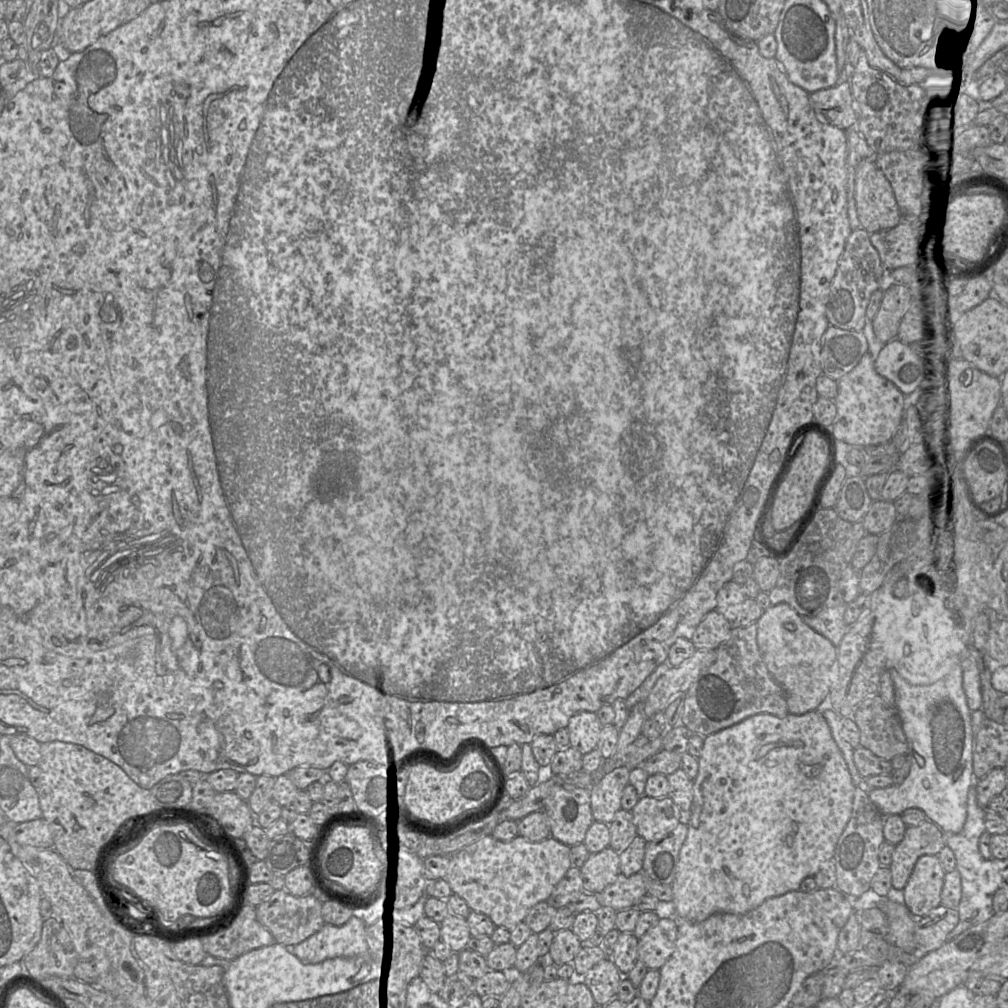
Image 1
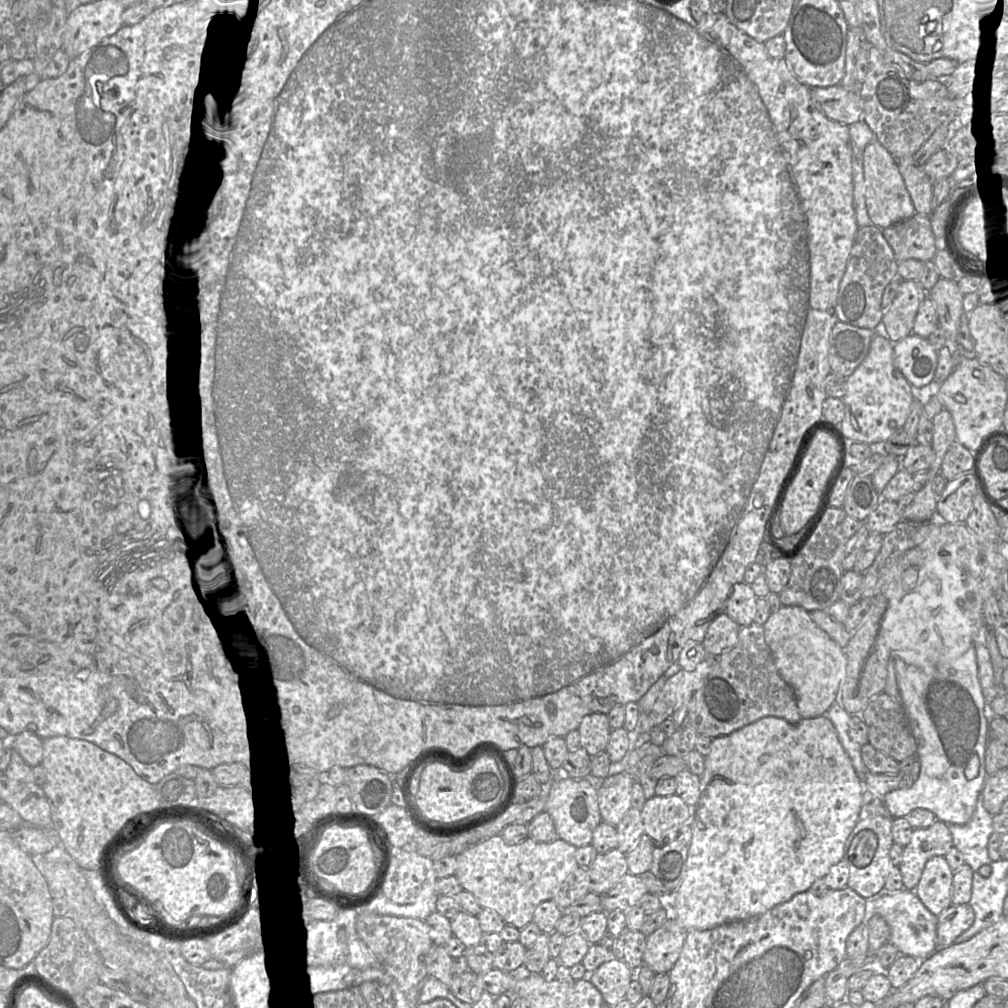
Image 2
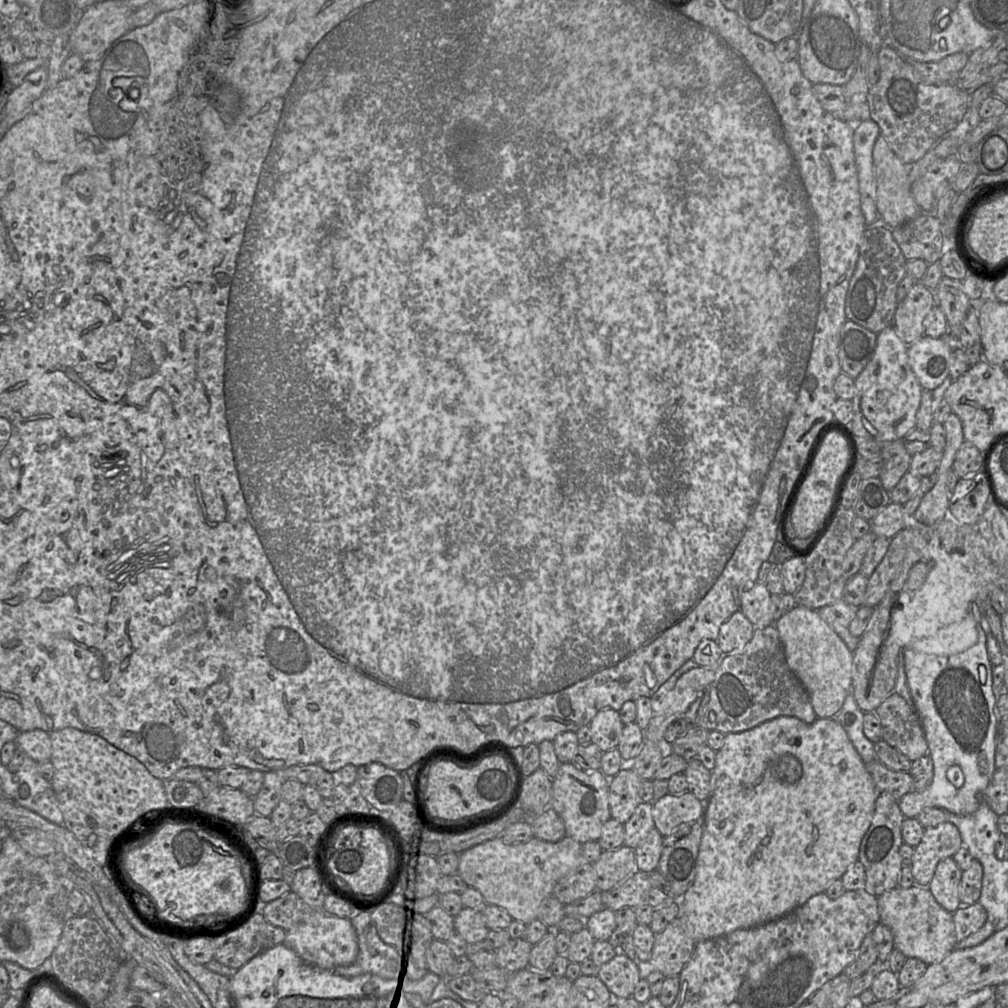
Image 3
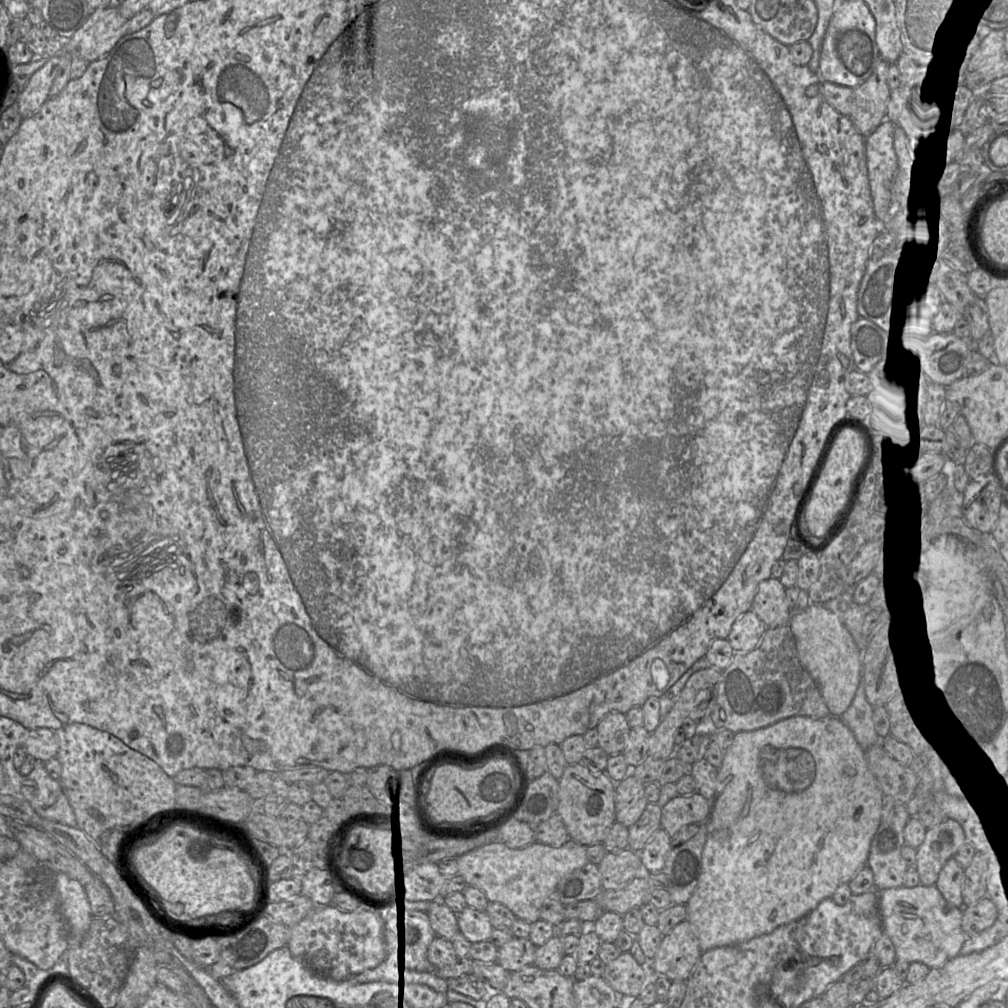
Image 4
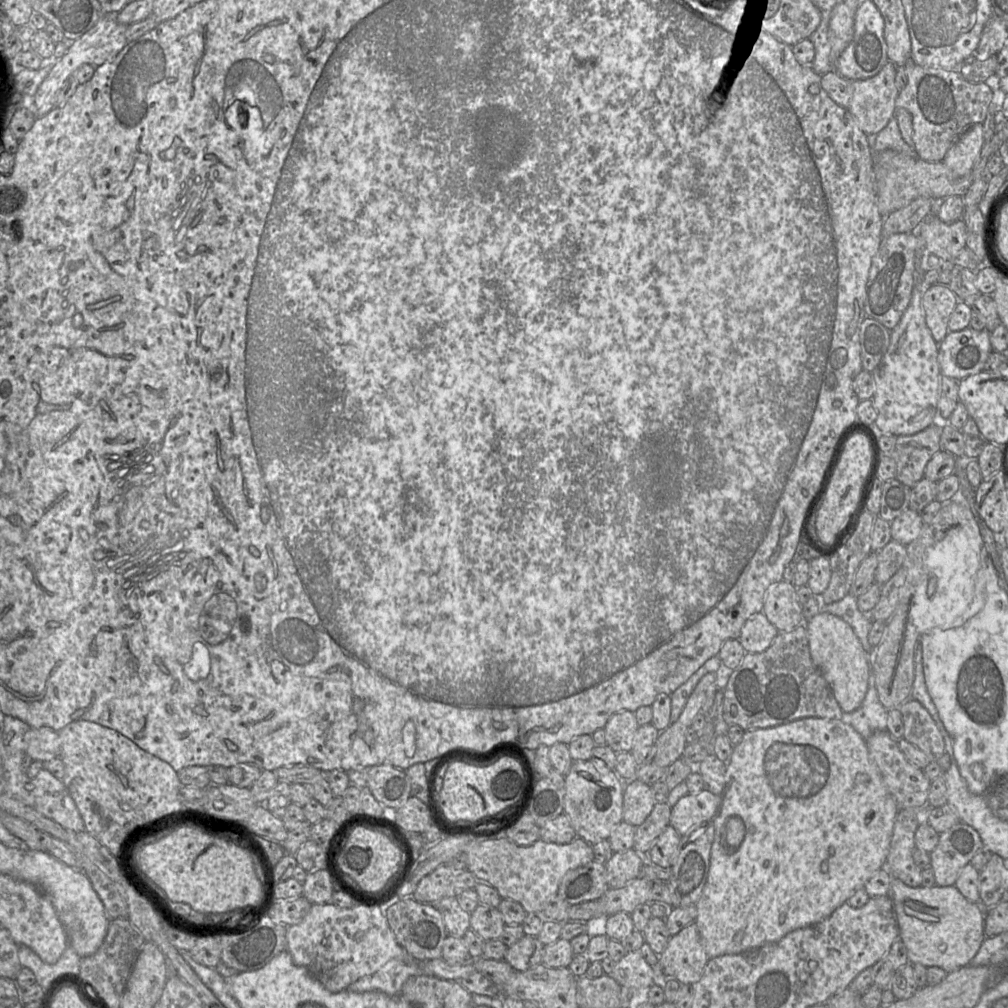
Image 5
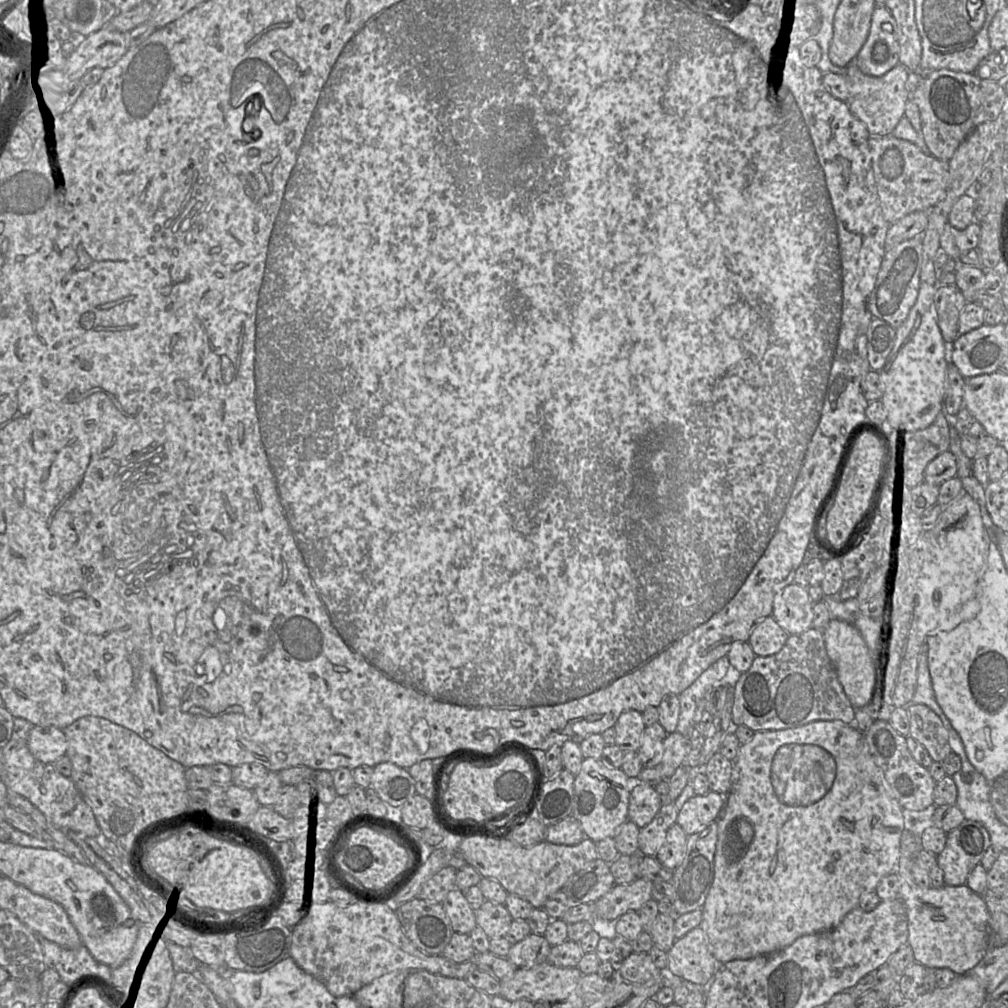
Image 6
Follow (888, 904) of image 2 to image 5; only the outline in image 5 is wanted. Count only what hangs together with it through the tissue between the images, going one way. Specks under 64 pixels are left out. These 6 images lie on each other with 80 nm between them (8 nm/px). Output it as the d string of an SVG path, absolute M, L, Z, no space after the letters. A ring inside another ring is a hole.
M891 877L889 897L899 930L899 941L905 946L909 963L926 968L939 967L950 973L970 964L985 939L985 910L979 903L967 900L954 886L911 887Z

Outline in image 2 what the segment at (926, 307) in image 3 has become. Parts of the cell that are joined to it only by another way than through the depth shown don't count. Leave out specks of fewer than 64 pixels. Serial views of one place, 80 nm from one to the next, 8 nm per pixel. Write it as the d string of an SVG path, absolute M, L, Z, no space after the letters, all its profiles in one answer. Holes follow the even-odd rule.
M902 281L898 293L884 311L881 331L893 343L912 334L916 314L927 291L917 281Z

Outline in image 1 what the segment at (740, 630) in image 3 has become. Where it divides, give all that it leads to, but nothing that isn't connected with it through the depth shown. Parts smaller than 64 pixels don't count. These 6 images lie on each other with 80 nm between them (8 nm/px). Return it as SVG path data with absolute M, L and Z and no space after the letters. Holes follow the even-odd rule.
M714 610L699 623L690 641L696 650L713 650L730 638L732 629L731 623Z

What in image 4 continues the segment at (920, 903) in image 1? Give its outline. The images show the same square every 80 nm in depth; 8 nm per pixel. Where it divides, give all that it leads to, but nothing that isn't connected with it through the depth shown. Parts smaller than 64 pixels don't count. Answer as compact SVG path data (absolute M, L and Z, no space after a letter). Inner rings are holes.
M951 858L942 867L935 887L940 891L949 905L964 908L962 889L965 882L965 869Z

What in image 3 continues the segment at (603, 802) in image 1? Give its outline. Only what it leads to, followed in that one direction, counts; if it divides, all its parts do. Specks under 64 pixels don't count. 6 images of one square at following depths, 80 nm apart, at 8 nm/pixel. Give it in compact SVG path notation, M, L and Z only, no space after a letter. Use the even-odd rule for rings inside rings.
M629 764L609 780L611 818L625 824L640 804L639 787L642 780Z

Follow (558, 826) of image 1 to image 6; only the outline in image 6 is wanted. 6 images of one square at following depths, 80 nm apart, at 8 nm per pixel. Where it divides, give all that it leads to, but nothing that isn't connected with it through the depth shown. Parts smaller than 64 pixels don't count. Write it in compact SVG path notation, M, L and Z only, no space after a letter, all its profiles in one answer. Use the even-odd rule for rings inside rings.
M584 758L580 772L574 781L573 816L581 825L585 838L595 843L613 838L618 829L628 819L629 798L631 790L644 783L638 777L630 778L621 768L608 766L597 758Z

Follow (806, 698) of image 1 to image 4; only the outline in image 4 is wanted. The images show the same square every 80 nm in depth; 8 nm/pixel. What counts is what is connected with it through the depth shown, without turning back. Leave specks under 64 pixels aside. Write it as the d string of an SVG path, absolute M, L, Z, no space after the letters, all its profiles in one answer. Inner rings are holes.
M822 604L793 612L788 626L794 636L798 658L817 683L830 715L840 717L850 706L862 678L862 652L839 618Z

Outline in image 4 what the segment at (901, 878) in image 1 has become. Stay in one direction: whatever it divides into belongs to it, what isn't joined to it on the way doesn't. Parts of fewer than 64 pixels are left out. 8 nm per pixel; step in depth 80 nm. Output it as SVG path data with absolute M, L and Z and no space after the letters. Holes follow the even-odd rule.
M952 819L927 829L924 842L916 850L916 871L921 885L935 885L944 864L966 843L962 826Z

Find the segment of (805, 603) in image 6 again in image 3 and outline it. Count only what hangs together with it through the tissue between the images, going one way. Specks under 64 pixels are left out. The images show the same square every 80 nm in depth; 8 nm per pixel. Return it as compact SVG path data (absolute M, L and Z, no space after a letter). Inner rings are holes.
M755 583L743 592L740 612L752 623L755 629L774 625L772 594L764 583Z

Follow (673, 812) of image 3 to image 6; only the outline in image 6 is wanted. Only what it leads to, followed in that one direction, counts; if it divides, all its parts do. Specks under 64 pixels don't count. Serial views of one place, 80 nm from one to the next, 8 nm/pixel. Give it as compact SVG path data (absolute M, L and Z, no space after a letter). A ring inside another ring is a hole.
M710 791L705 795L694 795L678 812L676 824L689 836L717 821L725 805L726 795Z

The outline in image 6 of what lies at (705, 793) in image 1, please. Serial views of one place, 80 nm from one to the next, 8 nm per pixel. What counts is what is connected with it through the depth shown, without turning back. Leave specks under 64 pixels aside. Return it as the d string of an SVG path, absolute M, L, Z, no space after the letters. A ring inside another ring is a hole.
M821 720L783 730L755 732L751 741L740 745L733 761L731 788L725 797L724 808L716 821L718 839L713 884L702 907L699 925L707 936L711 953L722 964L775 952L791 945L801 936L835 928L847 913L858 908L863 894L875 891L883 877L896 872L901 856L901 837L905 830L904 809L889 791L863 733L853 724Z

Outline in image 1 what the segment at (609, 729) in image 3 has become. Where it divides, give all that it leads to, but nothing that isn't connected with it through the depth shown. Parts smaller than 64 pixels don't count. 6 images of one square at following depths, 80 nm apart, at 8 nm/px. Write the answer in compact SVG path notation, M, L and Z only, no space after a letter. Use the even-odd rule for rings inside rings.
M595 712L575 714L567 726L571 747L583 755L596 749L602 727Z

